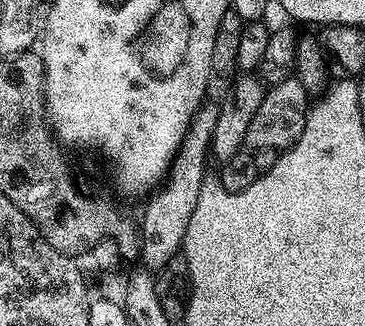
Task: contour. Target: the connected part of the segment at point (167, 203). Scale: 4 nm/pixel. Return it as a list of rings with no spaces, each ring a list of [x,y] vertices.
[[[202,103],[194,114],[179,150],[173,156],[169,171],[166,172],[164,180],[161,181],[156,191],[152,193],[154,196],[146,202],[145,213],[142,214],[141,220],[139,216],[141,235],[139,260],[153,274],[157,274],[173,256],[182,251],[187,234],[187,222],[191,222],[195,202],[199,202],[199,190],[207,178],[205,159],[207,161],[210,159],[215,122],[219,122],[218,105],[209,103]]]

